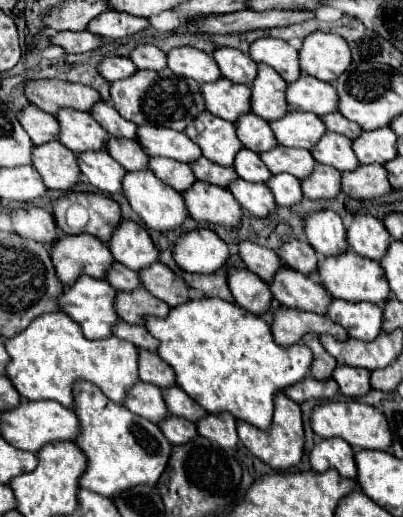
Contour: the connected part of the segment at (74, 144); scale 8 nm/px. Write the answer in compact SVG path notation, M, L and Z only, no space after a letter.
M63 109L57 115L57 121L61 125L59 141L69 147L75 153L85 151L105 151L109 133L99 127L99 123L83 111L75 109Z

